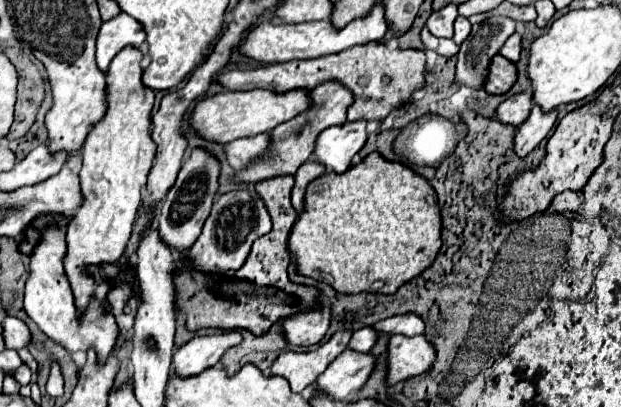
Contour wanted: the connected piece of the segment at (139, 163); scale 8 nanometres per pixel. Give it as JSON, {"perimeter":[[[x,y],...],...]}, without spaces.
{"perimeter":[[[125,46],[109,64],[107,70],[107,86],[109,86],[109,110],[99,122],[91,134],[87,134],[87,140],[83,144],[83,168],[79,172],[81,176],[81,190],[83,190],[83,206],[73,216],[71,226],[67,226],[67,258],[65,258],[65,272],[69,276],[75,304],[79,310],[87,306],[91,294],[95,292],[93,278],[87,276],[89,264],[107,264],[117,262],[127,246],[127,240],[133,230],[133,222],[137,218],[137,208],[141,204],[141,188],[147,182],[147,174],[151,168],[151,162],[155,158],[155,142],[151,138],[151,110],[155,102],[155,92],[151,92],[143,80],[141,80],[141,60],[143,52],[135,46]]]}

